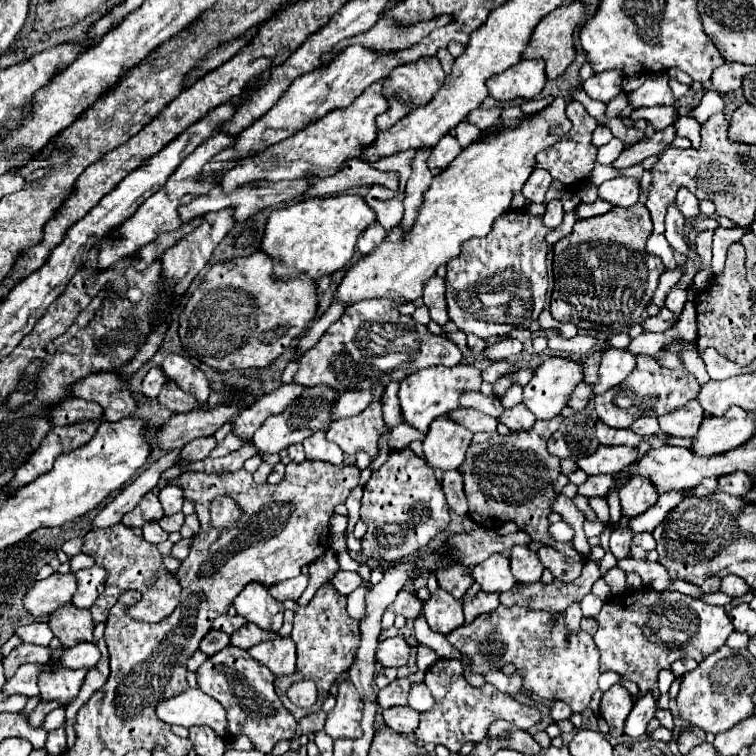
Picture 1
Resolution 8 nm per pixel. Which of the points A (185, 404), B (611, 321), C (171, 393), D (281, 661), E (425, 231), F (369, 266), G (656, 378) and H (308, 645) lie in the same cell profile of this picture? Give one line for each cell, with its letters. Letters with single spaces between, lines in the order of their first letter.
A C
B
D
E F
G
H

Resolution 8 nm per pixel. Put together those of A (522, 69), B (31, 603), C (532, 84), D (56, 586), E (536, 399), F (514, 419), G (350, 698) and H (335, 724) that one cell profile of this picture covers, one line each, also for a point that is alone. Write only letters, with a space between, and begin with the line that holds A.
A C
B D
E
F
G H

